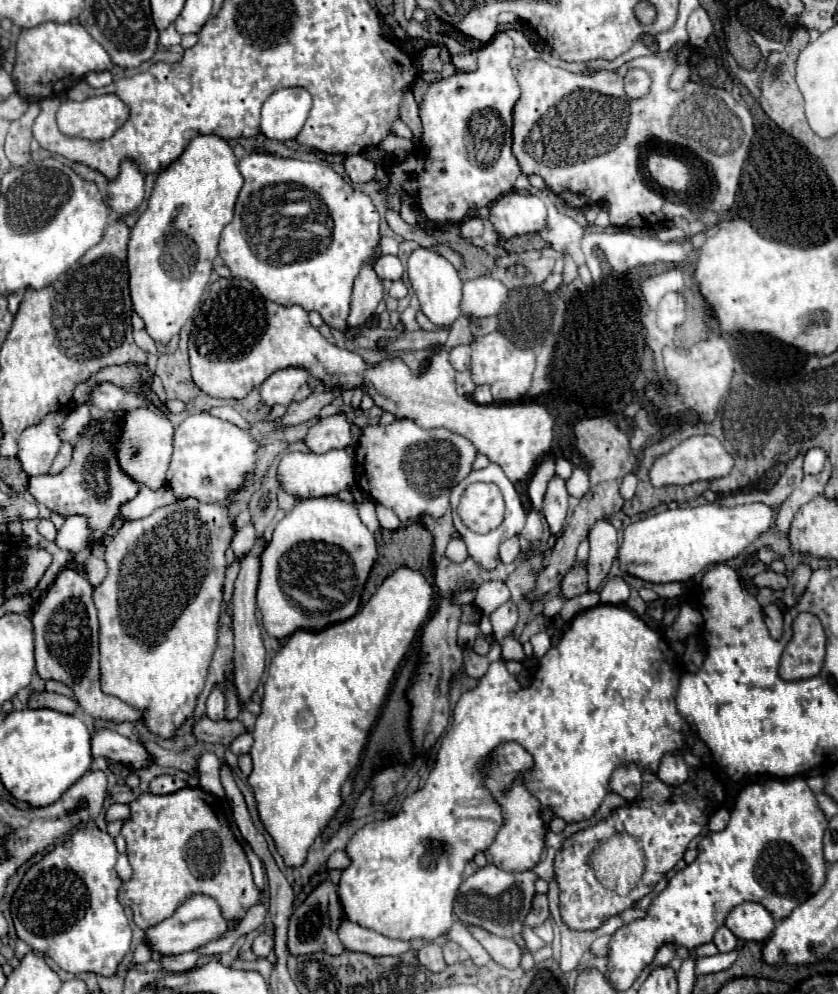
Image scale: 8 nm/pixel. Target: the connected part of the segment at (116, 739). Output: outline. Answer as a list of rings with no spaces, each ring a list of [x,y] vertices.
[[[96,727],[92,735],[92,757],[104,757],[108,761],[116,763],[126,763],[132,769],[148,767],[152,763],[150,753],[146,747],[138,741],[130,741],[122,737],[120,733],[106,729],[106,727]]]

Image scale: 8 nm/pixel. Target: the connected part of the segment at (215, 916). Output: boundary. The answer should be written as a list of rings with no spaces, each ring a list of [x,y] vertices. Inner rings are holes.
[[[192,895],[190,899],[186,899],[178,911],[166,919],[162,925],[156,925],[152,929],[146,931],[146,939],[150,943],[152,949],[160,951],[162,955],[180,955],[180,953],[188,953],[188,951],[194,951],[214,939],[220,939],[224,937],[228,931],[236,929],[238,921],[228,921],[224,915],[222,915],[222,909],[220,905],[208,897],[208,895]]]

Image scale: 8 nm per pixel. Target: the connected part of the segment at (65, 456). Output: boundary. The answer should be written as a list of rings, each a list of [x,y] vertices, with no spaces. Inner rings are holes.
[[[62,443],[60,451],[58,451],[58,455],[56,455],[56,459],[54,459],[52,467],[50,467],[50,475],[56,475],[56,473],[60,473],[64,467],[70,465],[70,461],[72,461],[72,449],[74,449],[74,447],[72,447],[70,443]]]

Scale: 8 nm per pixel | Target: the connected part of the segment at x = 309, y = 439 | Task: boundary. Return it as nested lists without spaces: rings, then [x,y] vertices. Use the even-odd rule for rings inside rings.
[[[344,413],[318,419],[318,423],[310,427],[304,441],[314,453],[346,449],[352,443],[352,425]]]

